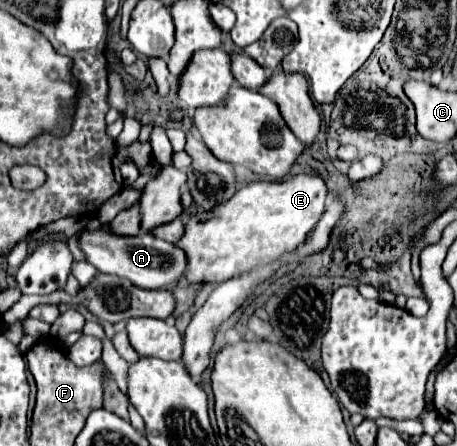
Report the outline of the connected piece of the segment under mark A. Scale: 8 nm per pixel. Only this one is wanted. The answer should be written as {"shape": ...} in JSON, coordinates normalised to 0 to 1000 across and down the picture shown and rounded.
{"shape":[[[217,516],[199,525],[186,520],[177,529],[177,561],[186,565],[190,587],[199,587],[217,610],[274,623],[291,641],[313,646],[313,650],[365,650],[370,641],[400,628],[405,605],[409,605],[405,565],[374,543],[339,534],[335,525],[265,534],[265,529],[243,525],[239,516]]]}

